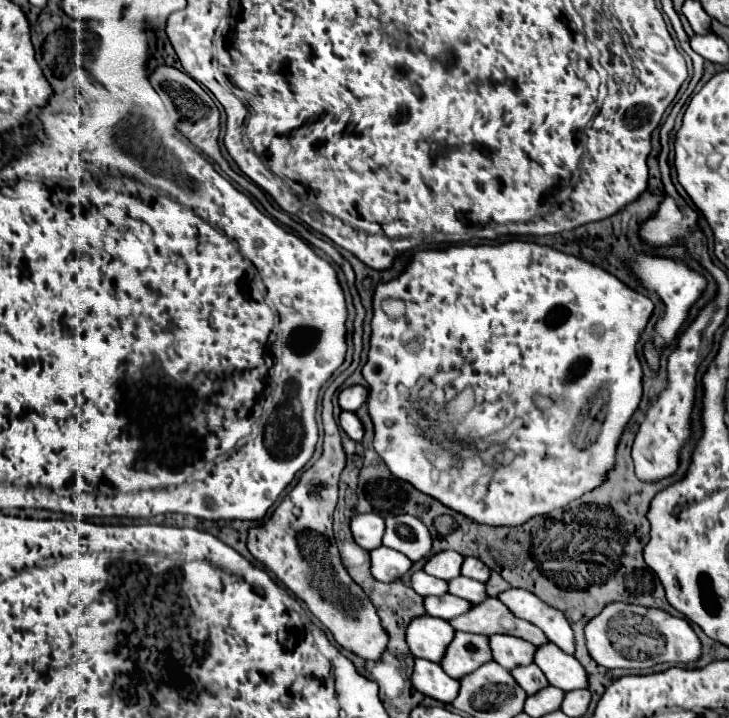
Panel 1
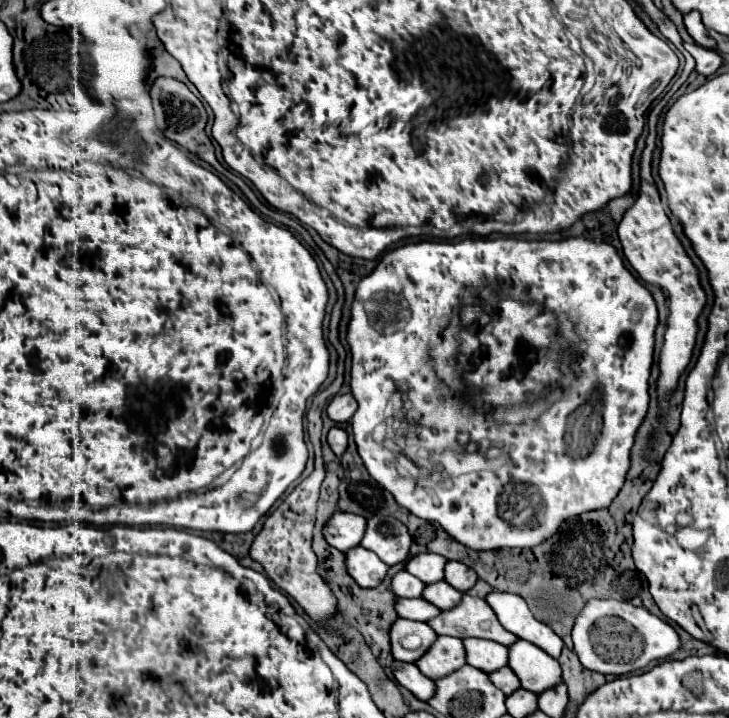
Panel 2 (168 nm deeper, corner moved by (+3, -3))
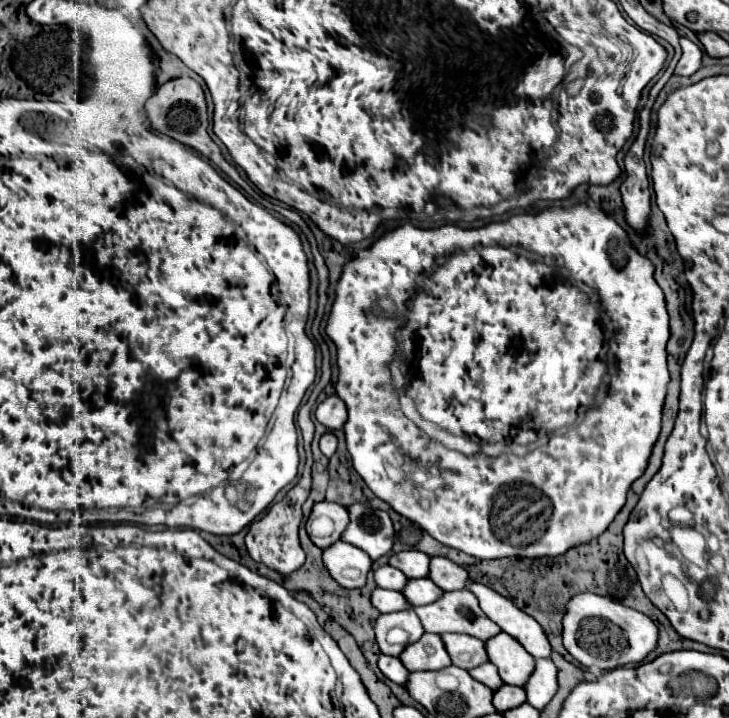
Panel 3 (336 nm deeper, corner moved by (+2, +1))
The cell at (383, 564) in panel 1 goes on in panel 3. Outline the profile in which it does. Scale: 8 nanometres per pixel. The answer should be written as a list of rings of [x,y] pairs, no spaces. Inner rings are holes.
[[[337,541],[335,545],[323,549],[323,567],[329,575],[345,589],[357,589],[365,585],[367,573],[371,569],[371,559],[357,547]]]

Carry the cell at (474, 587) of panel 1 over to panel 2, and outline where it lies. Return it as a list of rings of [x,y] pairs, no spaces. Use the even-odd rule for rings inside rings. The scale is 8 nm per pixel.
[[[438,581],[438,583],[432,583],[426,587],[424,599],[430,601],[432,605],[440,607],[442,611],[446,611],[446,609],[454,609],[454,605],[458,605],[458,601],[462,601],[462,593],[458,593],[452,585],[446,585],[446,581]]]

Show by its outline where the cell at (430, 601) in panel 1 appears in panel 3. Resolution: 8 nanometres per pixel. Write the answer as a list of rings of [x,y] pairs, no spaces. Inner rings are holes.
[[[381,587],[373,589],[371,603],[375,605],[375,609],[379,609],[379,613],[391,613],[391,611],[399,611],[399,609],[409,609],[411,607],[407,603],[407,599],[399,591],[389,591],[389,589],[381,589]]]

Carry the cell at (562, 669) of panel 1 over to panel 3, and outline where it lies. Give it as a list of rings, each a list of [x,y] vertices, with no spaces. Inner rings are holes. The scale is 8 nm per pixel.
[[[499,633],[487,639],[487,659],[499,669],[499,677],[507,685],[523,685],[533,669],[535,659],[511,639],[507,633]]]

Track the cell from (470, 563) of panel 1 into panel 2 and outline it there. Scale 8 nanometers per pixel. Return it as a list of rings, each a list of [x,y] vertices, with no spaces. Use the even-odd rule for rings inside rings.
[[[448,561],[446,563],[446,583],[450,583],[452,587],[456,587],[458,591],[462,591],[462,593],[466,593],[470,587],[474,587],[476,585],[476,581],[478,581],[478,575],[474,573],[474,569],[470,569],[470,567],[466,567],[464,563],[460,563],[460,561]]]

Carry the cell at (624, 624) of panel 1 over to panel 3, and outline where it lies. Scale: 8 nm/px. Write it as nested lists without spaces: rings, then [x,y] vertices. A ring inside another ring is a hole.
[[[579,593],[571,597],[565,607],[567,609],[563,617],[563,645],[585,667],[615,669],[627,663],[639,663],[649,651],[655,649],[655,623],[647,615],[621,605],[611,597]]]

